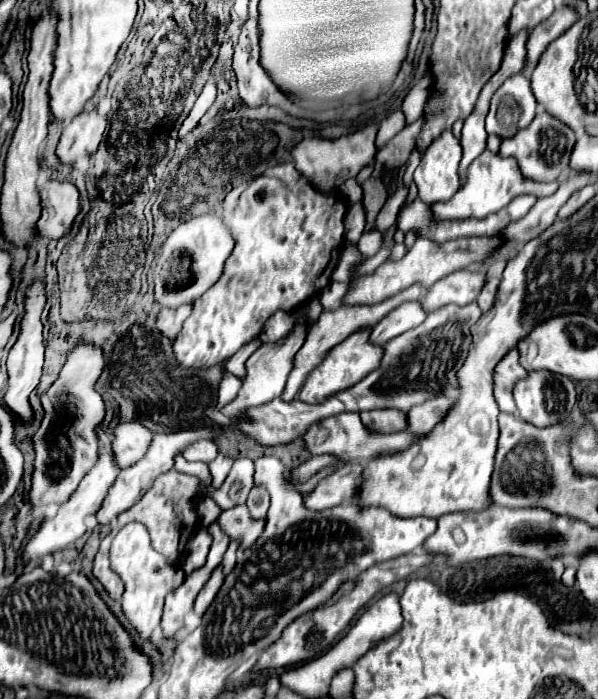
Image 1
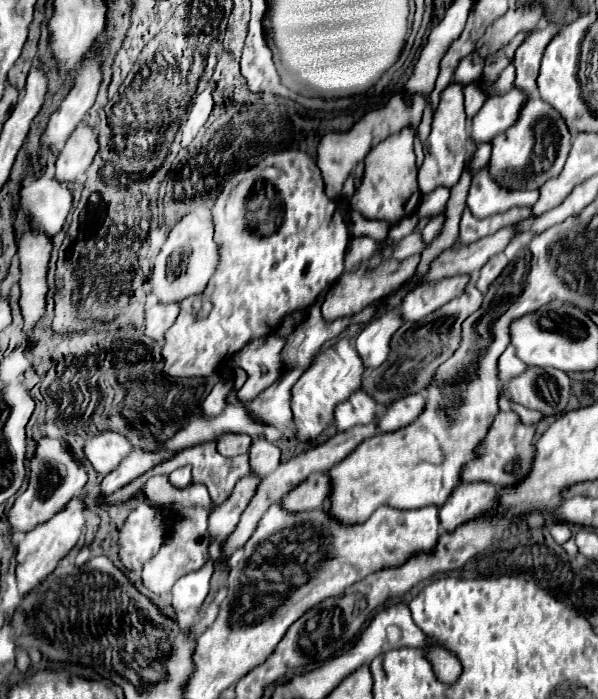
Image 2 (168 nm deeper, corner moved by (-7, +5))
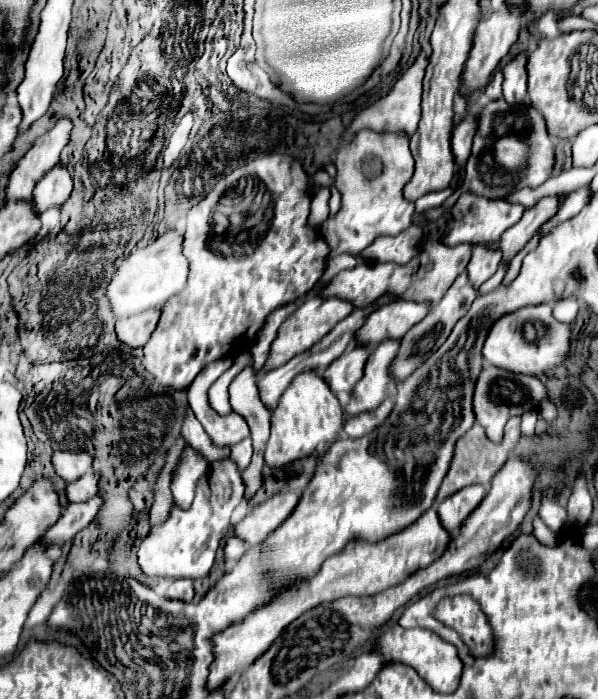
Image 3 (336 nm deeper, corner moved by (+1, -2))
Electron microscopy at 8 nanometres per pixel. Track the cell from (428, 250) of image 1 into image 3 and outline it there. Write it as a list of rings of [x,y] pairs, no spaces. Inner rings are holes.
[[[320,297],[308,299],[304,305],[300,305],[282,325],[280,331],[276,335],[276,339],[272,341],[272,351],[268,351],[268,361],[264,363],[264,367],[260,371],[256,371],[256,375],[260,373],[268,373],[280,365],[284,365],[286,361],[290,361],[294,355],[308,351],[314,343],[318,343],[338,321],[342,321],[346,315],[352,313],[352,305],[344,303],[340,299],[328,299],[322,301]]]

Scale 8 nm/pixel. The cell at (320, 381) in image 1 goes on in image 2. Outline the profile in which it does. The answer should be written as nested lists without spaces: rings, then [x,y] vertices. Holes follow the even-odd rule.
[[[338,340],[332,348],[326,348],[316,356],[312,366],[292,388],[292,412],[294,420],[300,420],[296,422],[300,440],[314,440],[326,426],[332,424],[334,408],[360,388],[364,372],[364,362],[350,340]]]

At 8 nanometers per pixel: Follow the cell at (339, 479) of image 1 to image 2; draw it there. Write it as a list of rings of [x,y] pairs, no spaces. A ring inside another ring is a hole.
[[[316,472],[308,476],[300,486],[296,486],[292,492],[288,492],[280,504],[288,512],[308,512],[322,508],[330,498],[330,492],[330,476],[326,472]]]

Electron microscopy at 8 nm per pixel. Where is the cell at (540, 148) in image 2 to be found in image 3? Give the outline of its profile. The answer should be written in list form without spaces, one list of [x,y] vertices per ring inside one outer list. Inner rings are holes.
[[[504,99],[488,101],[474,113],[474,117],[478,129],[460,191],[500,199],[522,187],[538,187],[550,177],[554,165],[554,143],[550,141],[542,115],[528,101],[520,105],[510,105]]]

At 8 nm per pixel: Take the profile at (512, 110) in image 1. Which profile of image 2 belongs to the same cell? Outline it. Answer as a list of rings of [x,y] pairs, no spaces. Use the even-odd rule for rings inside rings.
[[[512,86],[512,90],[506,94],[488,98],[472,120],[472,138],[476,142],[490,142],[492,136],[508,130],[516,122],[516,116],[520,116],[520,108],[528,98],[530,96],[516,86]]]

